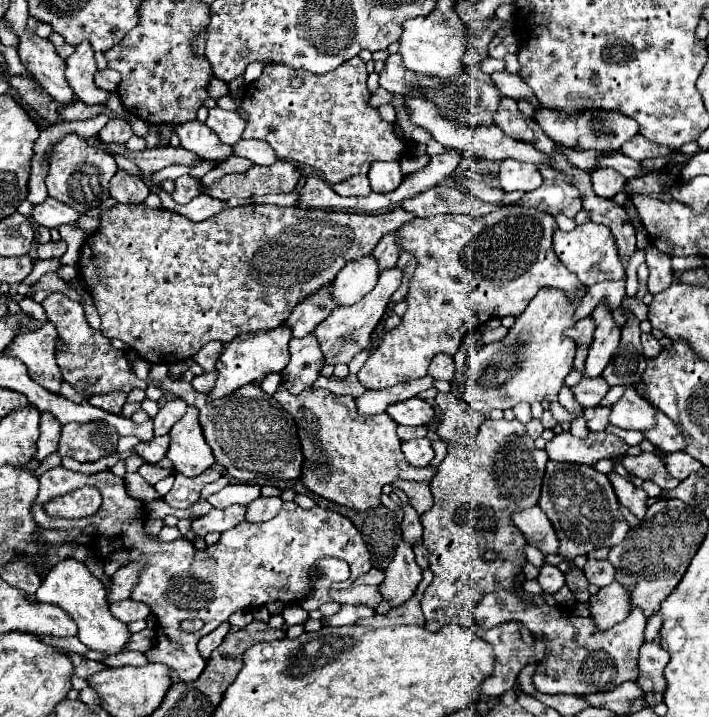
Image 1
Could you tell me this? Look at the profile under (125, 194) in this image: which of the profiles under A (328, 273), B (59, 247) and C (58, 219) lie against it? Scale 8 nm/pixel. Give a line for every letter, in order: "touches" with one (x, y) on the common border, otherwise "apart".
A: touches (130, 204)
B: apart
C: apart

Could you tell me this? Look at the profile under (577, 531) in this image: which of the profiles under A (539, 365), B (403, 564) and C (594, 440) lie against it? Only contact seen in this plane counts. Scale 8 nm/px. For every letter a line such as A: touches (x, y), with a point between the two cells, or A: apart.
A: apart
B: apart
C: touches (570, 462)

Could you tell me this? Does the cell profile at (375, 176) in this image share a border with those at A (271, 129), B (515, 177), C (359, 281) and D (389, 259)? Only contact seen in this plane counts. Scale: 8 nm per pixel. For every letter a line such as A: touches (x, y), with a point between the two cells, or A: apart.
A: touches (381, 161)
B: apart
C: apart
D: apart

